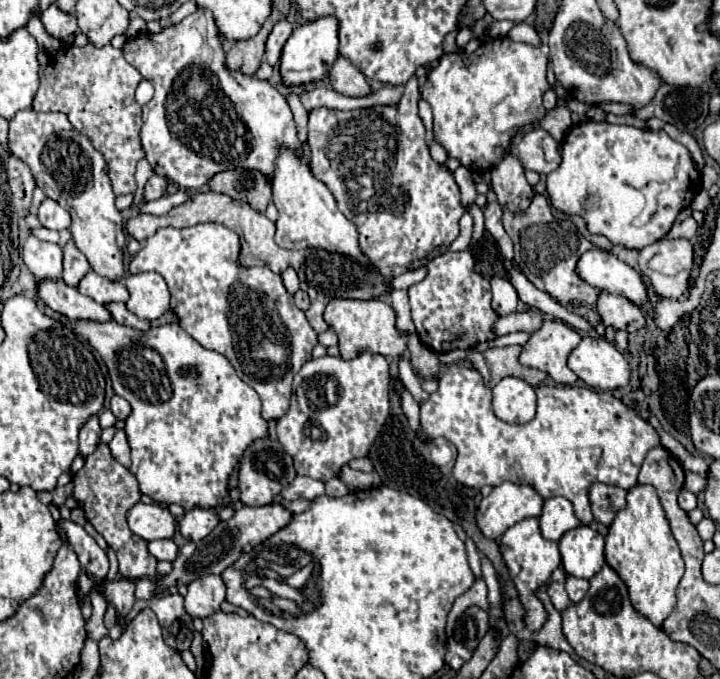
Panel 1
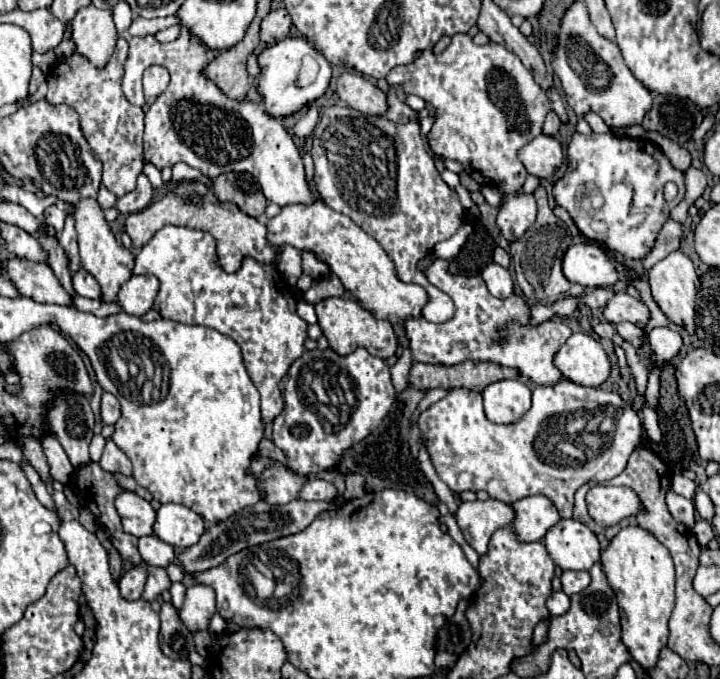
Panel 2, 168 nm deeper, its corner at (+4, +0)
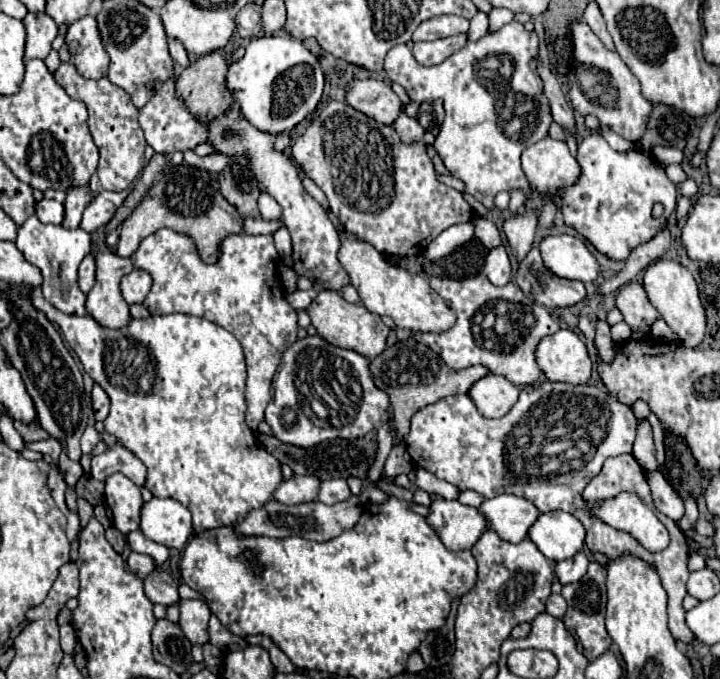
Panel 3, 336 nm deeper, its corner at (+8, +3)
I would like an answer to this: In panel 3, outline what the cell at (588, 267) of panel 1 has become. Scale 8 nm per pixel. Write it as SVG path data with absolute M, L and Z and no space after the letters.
M569 234L545 236L539 242L539 250L543 256L543 264L547 264L547 268L559 278L591 282L599 274L597 260L587 250L581 238Z

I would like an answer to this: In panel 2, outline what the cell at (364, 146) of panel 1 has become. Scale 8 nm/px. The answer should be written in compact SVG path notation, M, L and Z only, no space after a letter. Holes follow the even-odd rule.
M331 105L323 109L319 123L313 131L311 155L315 161L315 185L321 199L335 211L349 215L359 227L363 227L385 253L395 263L395 273L403 283L419 283L429 287L425 275L417 269L417 261L425 257L439 241L449 239L463 223L463 205L459 195L447 187L439 171L433 165L433 157L423 145L419 119L409 119L407 123L391 123L381 115L363 115L351 107ZM319 137L331 137L331 165L327 151Z

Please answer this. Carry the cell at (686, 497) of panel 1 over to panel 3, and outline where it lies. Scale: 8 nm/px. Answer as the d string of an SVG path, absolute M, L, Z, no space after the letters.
M657 470L647 472L647 484L651 488L655 508L659 508L659 512L669 516L671 520L679 520L685 512L683 500L675 494L675 490L669 486L669 482L663 478L663 474Z

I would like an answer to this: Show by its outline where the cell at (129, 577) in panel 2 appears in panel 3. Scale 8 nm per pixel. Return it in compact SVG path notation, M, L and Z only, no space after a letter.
M131 552L131 556L127 558L127 564L131 568L131 572L135 572L139 578L145 578L149 572L155 570L155 560L147 554L137 554L137 552Z

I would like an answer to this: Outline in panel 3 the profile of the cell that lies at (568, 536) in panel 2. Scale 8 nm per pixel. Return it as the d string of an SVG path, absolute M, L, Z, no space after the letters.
M553 510L541 514L539 520L535 520L535 524L529 528L529 538L543 556L559 562L583 550L585 528L573 514Z

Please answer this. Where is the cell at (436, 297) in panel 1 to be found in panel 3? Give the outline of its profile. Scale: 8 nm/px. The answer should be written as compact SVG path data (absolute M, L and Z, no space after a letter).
M477 274L467 280L429 278L429 284L437 294L451 302L457 312L457 322L443 334L413 334L419 342L435 350L443 362L453 368L485 366L491 374L505 376L515 386L527 386L541 378L541 370L535 362L535 348L543 336L559 330L559 324L551 318L545 306L535 304L513 282L495 286L485 274Z

